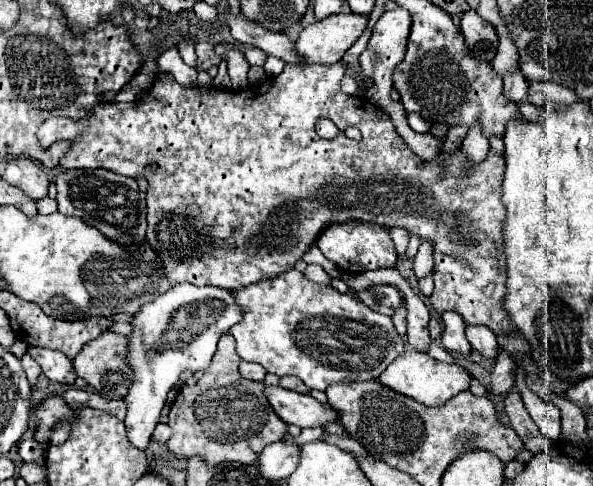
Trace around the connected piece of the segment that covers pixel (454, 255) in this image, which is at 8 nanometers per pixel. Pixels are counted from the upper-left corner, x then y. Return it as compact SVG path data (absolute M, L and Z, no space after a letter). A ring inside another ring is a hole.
M342 62L330 64L330 66L308 66L308 64L286 64L284 72L278 74L276 78L270 78L258 86L250 86L244 88L240 92L234 90L224 90L224 88L214 88L214 86L180 86L174 76L170 72L158 74L150 92L134 102L118 102L118 104L96 104L90 114L84 120L72 120L72 118L64 118L64 116L50 116L40 128L38 128L38 142L42 148L50 148L56 140L70 140L72 146L68 150L68 154L64 154L60 158L60 166L62 168L106 168L106 146L108 146L108 158L110 154L114 154L114 162L118 168L118 154L124 154L124 148L128 146L132 152L130 160L124 164L126 172L124 174L138 174L144 166L148 164L156 164L158 168L154 172L150 172L150 200L148 200L148 232L146 232L146 240L152 246L152 250L160 256L160 262L164 264L166 276L172 284L178 282L190 282L196 286L218 286L218 288L226 288L236 292L238 288L244 288L248 284L254 284L258 280L270 280L274 276L280 276L282 272L294 268L294 264L298 260L302 260L302 256L310 250L312 244L316 244L318 236L322 234L322 230L326 230L332 224L344 224L344 222L374 222L380 226L400 226L406 228L410 234L416 234L420 238L428 238L434 242L434 294L430 296L430 304L436 312L444 312L444 310L456 310L466 324L484 324L488 326L494 334L500 332L514 332L514 326L508 318L506 312L502 312L502 300L506 294L506 260L504 260L504 252L502 252L502 222L504 222L504 206L502 206L502 176L504 176L504 158L488 152L488 158L482 164L476 164L476 168L472 172L468 172L468 176L460 176L462 170L462 152L456 150L452 156L448 156L446 160L442 160L442 156L436 156L436 160L432 160L430 164L422 164L416 156L412 156L412 150L406 148L404 140L398 136L392 120L388 120L386 112L380 112L380 108L376 108L372 102L368 102L366 98L360 96L346 96L340 90L340 82L344 78L346 70L342 66ZM320 118L328 118L332 120L342 134L338 134L334 140L322 140L320 136L316 136L316 122ZM346 128L358 128L362 138L360 140L352 140L348 136L344 136ZM272 226L280 226L280 228L290 228L288 232L276 234L272 232Z

